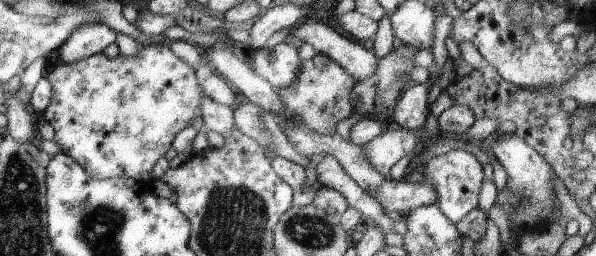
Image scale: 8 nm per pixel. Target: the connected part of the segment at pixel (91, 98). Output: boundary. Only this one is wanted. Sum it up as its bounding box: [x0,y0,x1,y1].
[42,42,204,186]

